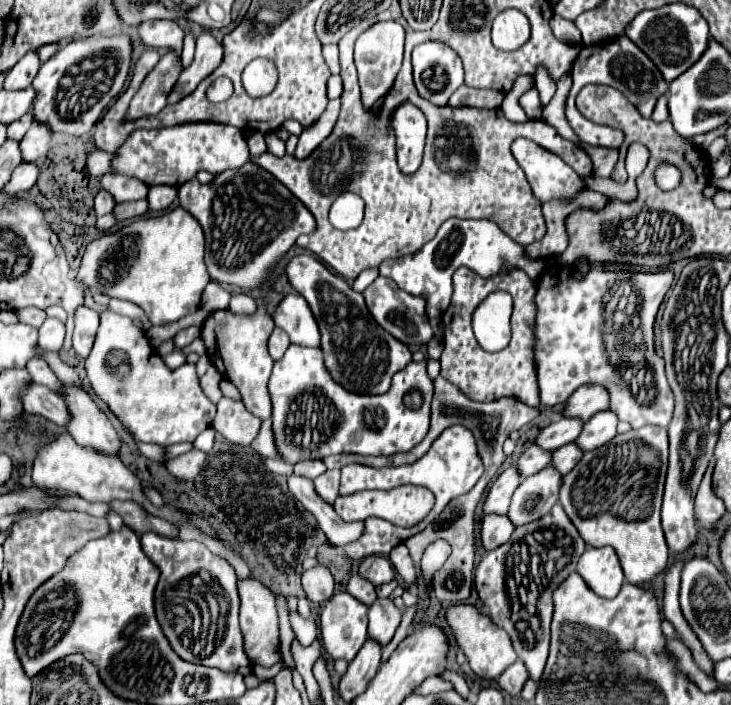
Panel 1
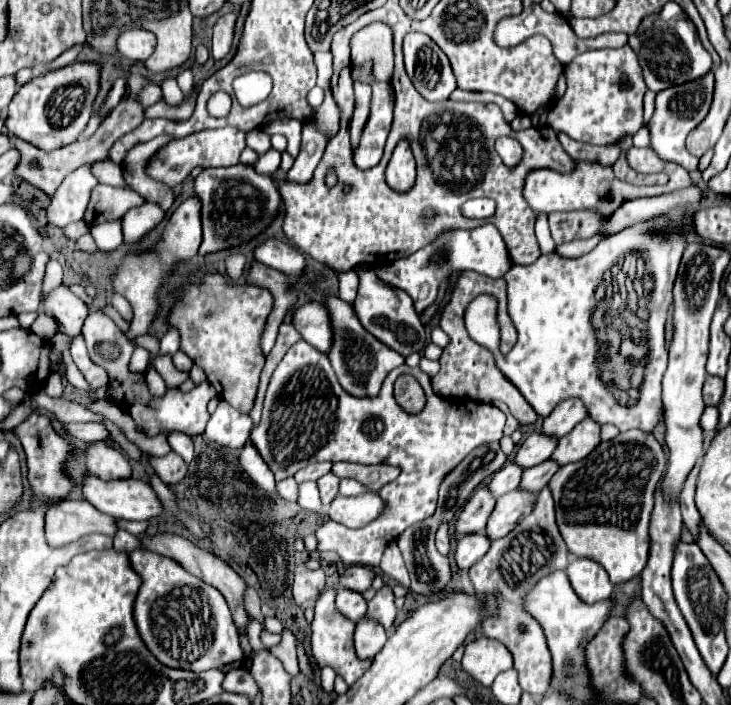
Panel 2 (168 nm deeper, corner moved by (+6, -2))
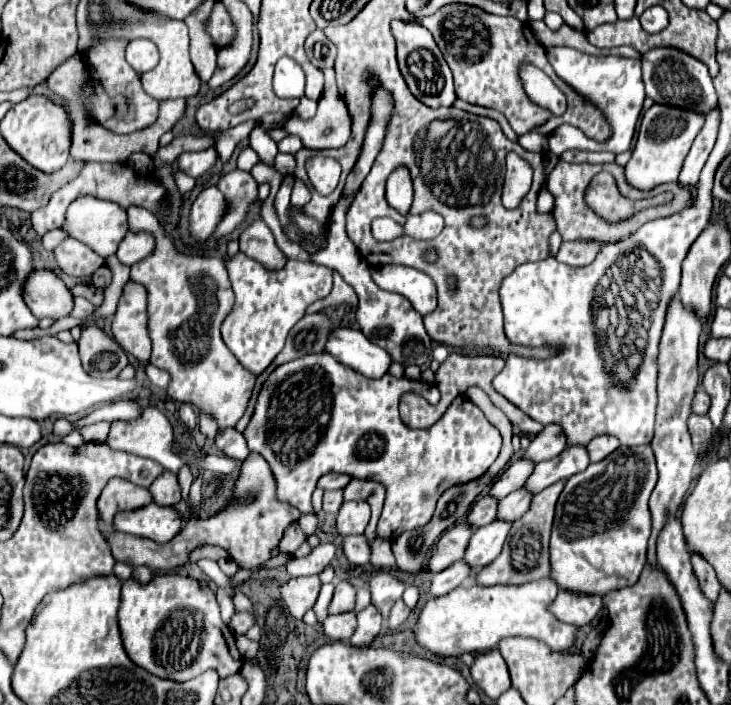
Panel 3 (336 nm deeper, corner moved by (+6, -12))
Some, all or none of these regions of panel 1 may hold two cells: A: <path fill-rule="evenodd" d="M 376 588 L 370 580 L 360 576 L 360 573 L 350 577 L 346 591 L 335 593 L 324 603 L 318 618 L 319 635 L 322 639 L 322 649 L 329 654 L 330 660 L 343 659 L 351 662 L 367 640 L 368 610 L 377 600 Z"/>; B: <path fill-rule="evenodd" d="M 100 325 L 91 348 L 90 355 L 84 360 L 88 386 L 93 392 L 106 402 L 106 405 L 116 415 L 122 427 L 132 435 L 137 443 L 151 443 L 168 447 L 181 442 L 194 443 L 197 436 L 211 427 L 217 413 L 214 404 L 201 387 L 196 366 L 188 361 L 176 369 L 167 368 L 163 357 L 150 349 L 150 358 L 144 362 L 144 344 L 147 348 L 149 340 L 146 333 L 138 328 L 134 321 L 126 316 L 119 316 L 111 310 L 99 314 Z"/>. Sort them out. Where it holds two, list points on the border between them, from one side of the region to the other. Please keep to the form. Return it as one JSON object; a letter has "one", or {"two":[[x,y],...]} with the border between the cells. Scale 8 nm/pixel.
{"A":{"two":[[346,591],[357,598],[368,607]]},"B":"one"}

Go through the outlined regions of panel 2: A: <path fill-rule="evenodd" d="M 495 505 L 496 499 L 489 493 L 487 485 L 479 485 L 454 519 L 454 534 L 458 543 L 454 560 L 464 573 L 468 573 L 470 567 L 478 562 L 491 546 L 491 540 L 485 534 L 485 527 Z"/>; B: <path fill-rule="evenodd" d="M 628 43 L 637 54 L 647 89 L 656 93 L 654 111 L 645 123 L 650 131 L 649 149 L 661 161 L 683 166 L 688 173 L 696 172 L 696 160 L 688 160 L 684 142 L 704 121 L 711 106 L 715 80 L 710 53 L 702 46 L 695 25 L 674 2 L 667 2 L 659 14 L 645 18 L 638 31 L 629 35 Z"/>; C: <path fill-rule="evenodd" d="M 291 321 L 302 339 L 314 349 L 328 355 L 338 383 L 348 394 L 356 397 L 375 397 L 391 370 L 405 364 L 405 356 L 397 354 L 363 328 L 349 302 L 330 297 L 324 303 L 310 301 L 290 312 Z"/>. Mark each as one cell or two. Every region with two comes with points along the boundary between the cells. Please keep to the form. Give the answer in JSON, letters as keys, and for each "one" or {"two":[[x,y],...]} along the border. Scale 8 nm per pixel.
{"A":{"two":[[484,534],[468,533],[457,539]]},"B":{"two":[[712,71],[710,70],[695,80],[665,87],[656,93]]},"C":{"two":[[324,302],[329,311],[332,326],[332,343],[327,353]]}}

